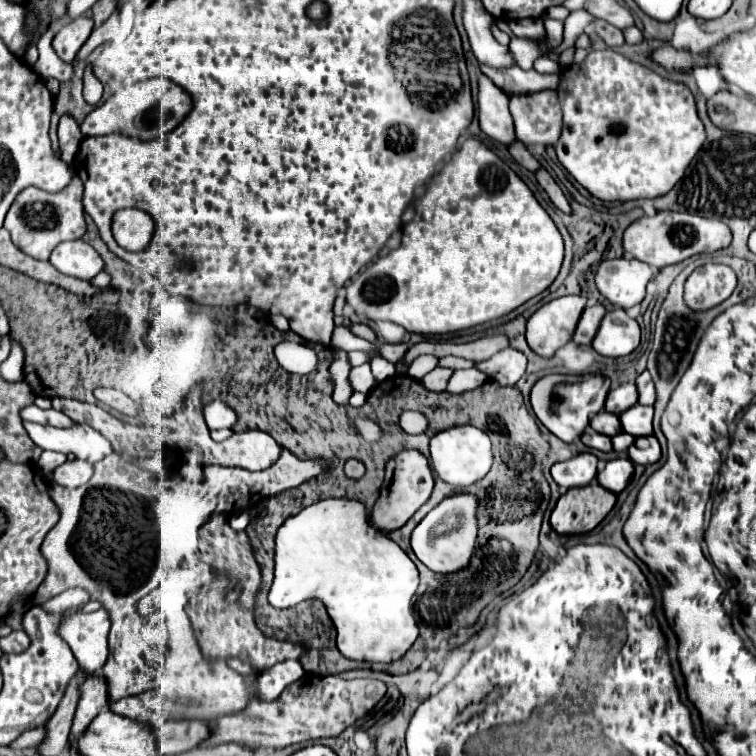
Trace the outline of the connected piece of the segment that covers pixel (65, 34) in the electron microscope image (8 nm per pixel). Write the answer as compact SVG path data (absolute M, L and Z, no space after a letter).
M80 16L68 22L66 26L62 26L52 40L52 48L58 54L58 58L62 58L64 62L72 62L78 50L82 48L82 44L92 34L92 28L94 28L94 22L92 18L86 18L86 16Z

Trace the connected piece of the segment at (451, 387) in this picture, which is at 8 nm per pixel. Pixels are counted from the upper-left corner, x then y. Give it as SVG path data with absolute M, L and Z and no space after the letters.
M476 368L470 370L454 370L454 374L448 380L446 392L450 394L460 394L460 392L468 392L472 388L478 388L486 382L486 376L482 372L478 372Z

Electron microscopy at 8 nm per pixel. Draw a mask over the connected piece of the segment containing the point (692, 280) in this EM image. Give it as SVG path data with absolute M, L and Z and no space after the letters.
M708 262L696 268L684 286L684 300L692 310L708 310L724 302L736 288L736 274L726 264Z

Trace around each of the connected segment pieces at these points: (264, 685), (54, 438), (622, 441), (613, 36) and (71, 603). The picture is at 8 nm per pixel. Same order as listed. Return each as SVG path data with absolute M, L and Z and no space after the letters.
M286 660L286 668L284 664L276 664L258 676L260 696L266 700L274 700L288 684L296 682L302 676L304 676L304 668L296 660Z
M24 422L24 428L42 450L74 454L76 458L82 458L88 462L98 462L104 456L112 454L112 444L88 424L76 422L70 428L54 428L54 426Z
M618 432L614 438L612 438L612 444L614 444L614 450L616 452L624 452L630 448L630 444L634 444L634 436L628 436L626 432Z
M594 20L594 22L592 22L592 30L594 30L594 34L598 34L608 46L620 46L620 44L624 44L622 30L620 30L620 28L614 28L612 24L608 24L608 22L604 22L604 20Z
M68 588L66 592L50 598L42 608L48 610L48 612L64 612L64 610L68 610L68 608L74 608L76 604L78 604L78 606L80 606L80 604L84 606L88 600L90 600L90 598L88 598L88 592L86 592L86 590L82 590L82 588Z

